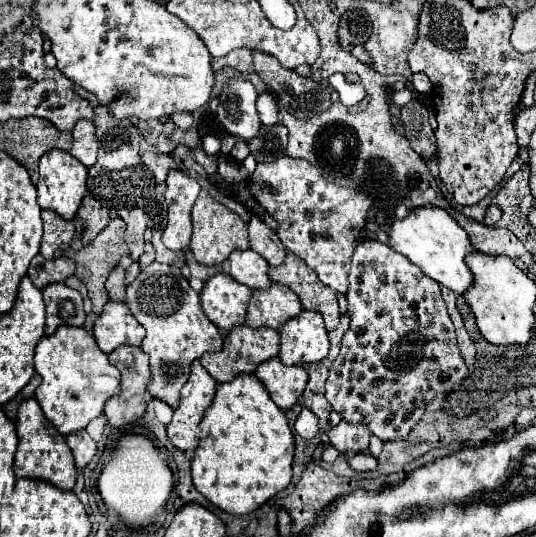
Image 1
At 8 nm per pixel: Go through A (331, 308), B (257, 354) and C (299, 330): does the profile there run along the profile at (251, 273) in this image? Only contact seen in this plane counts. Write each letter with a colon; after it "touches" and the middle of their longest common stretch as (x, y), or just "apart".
A: touches (268, 275)
B: apart
C: apart

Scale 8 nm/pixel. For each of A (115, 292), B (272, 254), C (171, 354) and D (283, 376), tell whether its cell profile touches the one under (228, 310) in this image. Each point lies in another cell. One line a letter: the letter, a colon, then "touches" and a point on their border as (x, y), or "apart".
A: apart
B: apart
C: touches (205, 313)
D: apart

